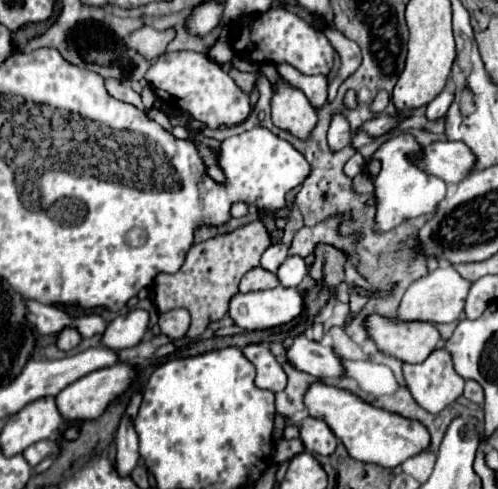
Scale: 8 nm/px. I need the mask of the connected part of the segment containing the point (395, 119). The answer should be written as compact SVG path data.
M379 114L379 116L371 118L369 122L365 122L363 132L371 134L371 136L383 136L383 134L387 134L391 128L399 126L399 122L401 122L401 116L387 116L387 114Z

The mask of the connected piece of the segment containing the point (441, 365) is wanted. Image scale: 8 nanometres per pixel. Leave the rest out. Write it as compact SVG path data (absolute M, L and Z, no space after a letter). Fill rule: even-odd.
M443 348L421 364L403 364L403 376L415 402L431 414L441 412L463 394L465 380L457 376L451 356Z

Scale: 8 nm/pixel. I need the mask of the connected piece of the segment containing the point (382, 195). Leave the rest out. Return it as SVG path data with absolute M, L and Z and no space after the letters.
M403 134L397 138L389 138L375 152L373 158L381 160L381 172L375 178L375 198L377 198L377 230L387 232L399 226L407 218L417 218L421 214L435 212L439 200L445 196L445 182L437 176L429 176L421 172L411 160L407 160L409 152L419 152L421 146L415 142L411 134Z

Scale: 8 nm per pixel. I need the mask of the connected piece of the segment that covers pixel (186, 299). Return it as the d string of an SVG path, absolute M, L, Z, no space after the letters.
M251 222L231 234L215 236L211 240L193 244L187 252L185 264L177 274L159 274L153 282L153 304L157 312L169 312L173 308L185 308L191 314L189 338L201 336L211 322L221 320L229 310L229 300L239 292L239 280L251 268L259 266L261 252L271 246L271 238L261 222Z

